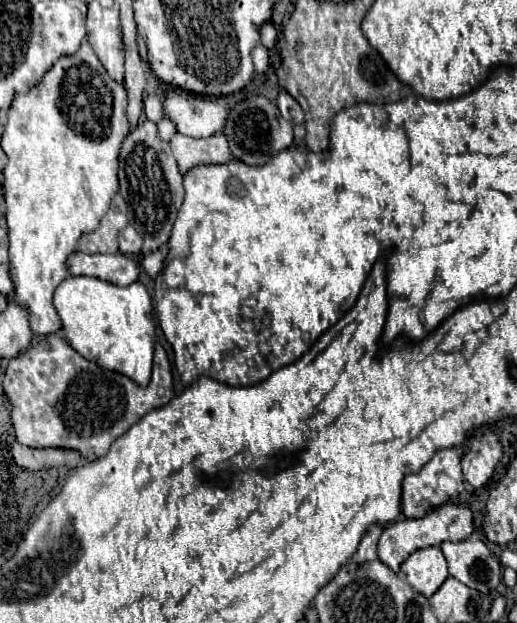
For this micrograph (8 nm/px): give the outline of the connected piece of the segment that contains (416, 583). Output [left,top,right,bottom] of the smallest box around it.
[401,547,449,597]

